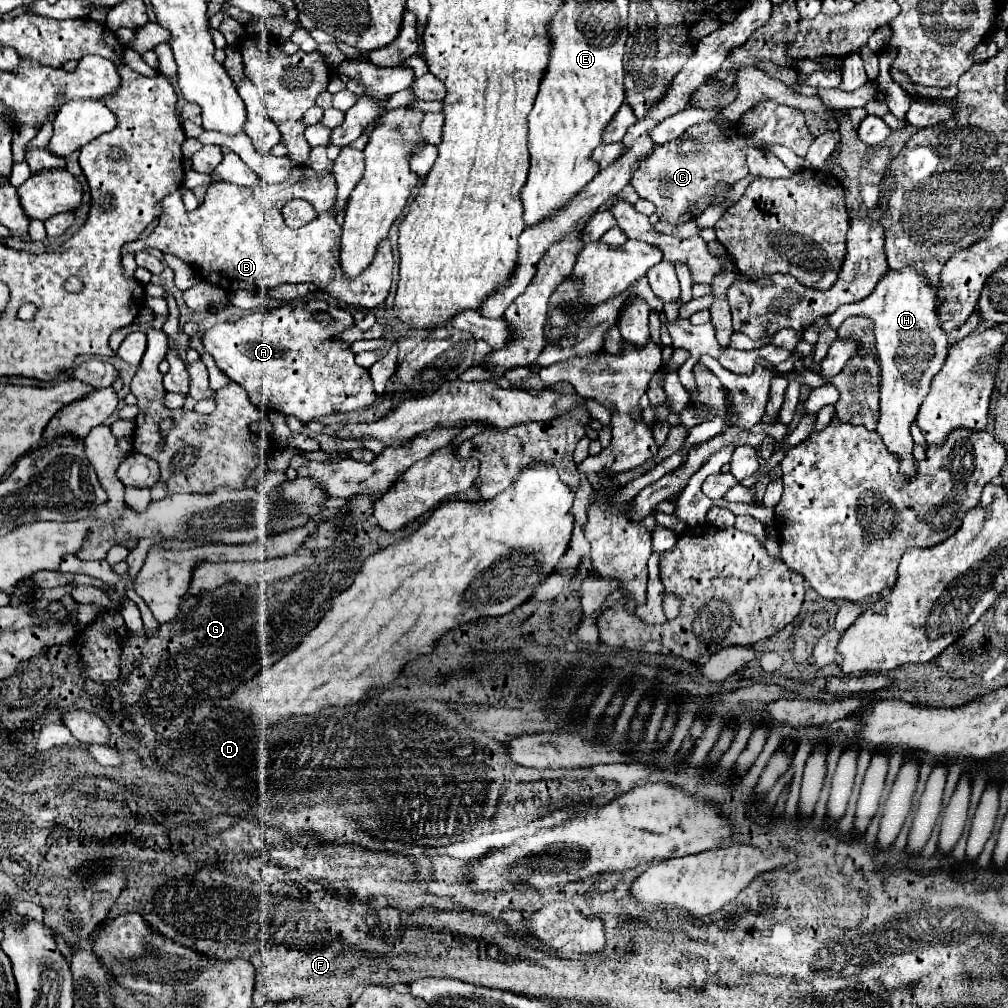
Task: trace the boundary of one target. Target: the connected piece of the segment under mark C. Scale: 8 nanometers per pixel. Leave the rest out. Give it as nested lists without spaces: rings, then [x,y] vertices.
[[[766,100],[752,106],[740,116],[740,120],[728,128],[722,128],[714,122],[694,124],[680,138],[656,146],[646,162],[634,172],[630,184],[636,188],[640,198],[656,206],[656,214],[662,222],[676,224],[686,212],[702,214],[708,204],[712,204],[716,186],[732,186],[736,180],[748,174],[748,164],[744,162],[744,146],[756,146],[766,150],[772,144],[788,146],[794,154],[806,156],[814,136],[808,132],[804,114],[796,108]]]

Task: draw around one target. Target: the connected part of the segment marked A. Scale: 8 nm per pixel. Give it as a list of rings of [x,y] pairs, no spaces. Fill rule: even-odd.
[[[316,300],[296,310],[256,310],[236,322],[216,324],[204,332],[202,342],[216,366],[248,392],[250,402],[258,410],[278,410],[308,424],[320,416],[352,412],[380,400],[368,370],[354,362],[348,344],[328,340],[328,336],[352,324],[354,318],[348,310]],[[316,314],[328,314],[334,324],[322,324]]]

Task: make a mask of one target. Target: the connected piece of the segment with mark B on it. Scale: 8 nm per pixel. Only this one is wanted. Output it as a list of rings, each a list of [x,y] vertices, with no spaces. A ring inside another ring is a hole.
[[[303,165],[296,166],[291,176],[300,177],[288,178],[282,184],[268,184],[260,180],[256,188],[212,182],[204,202],[192,212],[184,210],[182,189],[179,188],[172,196],[164,198],[162,214],[158,218],[160,222],[150,238],[144,240],[146,248],[158,248],[164,254],[178,256],[206,282],[228,292],[264,292],[284,282],[310,282],[316,290],[334,296],[348,310],[370,312],[378,308],[386,300],[392,284],[394,260],[390,242],[384,240],[374,262],[356,280],[348,282],[338,264],[338,242],[342,228],[338,226],[336,218],[330,216],[336,200],[334,176],[330,172],[322,174]],[[295,198],[308,200],[320,216],[316,216],[308,226],[292,230],[282,218],[282,208]]]

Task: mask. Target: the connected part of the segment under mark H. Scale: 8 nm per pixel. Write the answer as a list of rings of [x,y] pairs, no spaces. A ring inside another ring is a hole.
[[[914,266],[900,270],[888,270],[888,274],[878,282],[874,292],[856,304],[840,306],[834,314],[824,320],[824,326],[838,330],[840,324],[850,314],[866,314],[874,322],[876,348],[882,368],[882,390],[880,390],[880,422],[876,432],[882,436],[888,452],[900,458],[900,474],[912,478],[916,474],[916,460],[912,456],[914,440],[910,434],[910,424],[914,422],[922,400],[928,394],[928,378],[924,374],[924,364],[920,356],[930,356],[930,382],[942,370],[948,356],[948,338],[940,328],[940,318],[936,314],[936,292],[928,286],[926,276]]]

